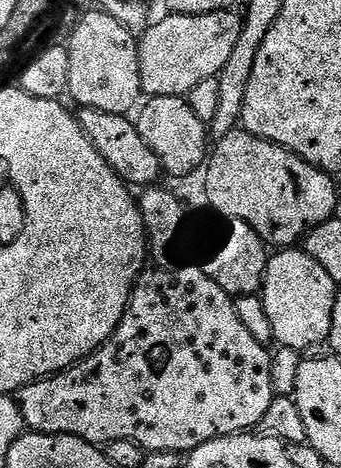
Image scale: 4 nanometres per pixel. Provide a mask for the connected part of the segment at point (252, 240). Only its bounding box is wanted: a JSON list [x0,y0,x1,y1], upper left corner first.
[198,217,268,297]

